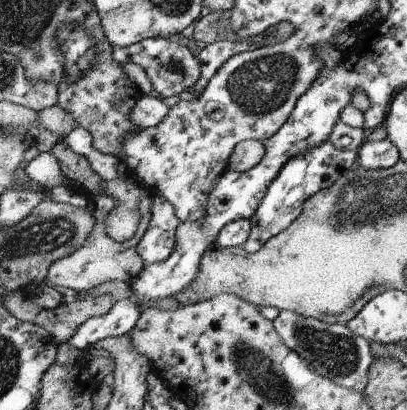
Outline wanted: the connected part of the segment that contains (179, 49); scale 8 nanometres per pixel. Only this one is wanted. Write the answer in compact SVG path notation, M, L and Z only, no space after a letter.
M162 37L149 38L126 48L114 48L112 56L118 62L137 63L143 67L153 89L161 98L173 97L173 95L187 95L200 76L200 61L191 53L185 45L179 45L173 39Z

